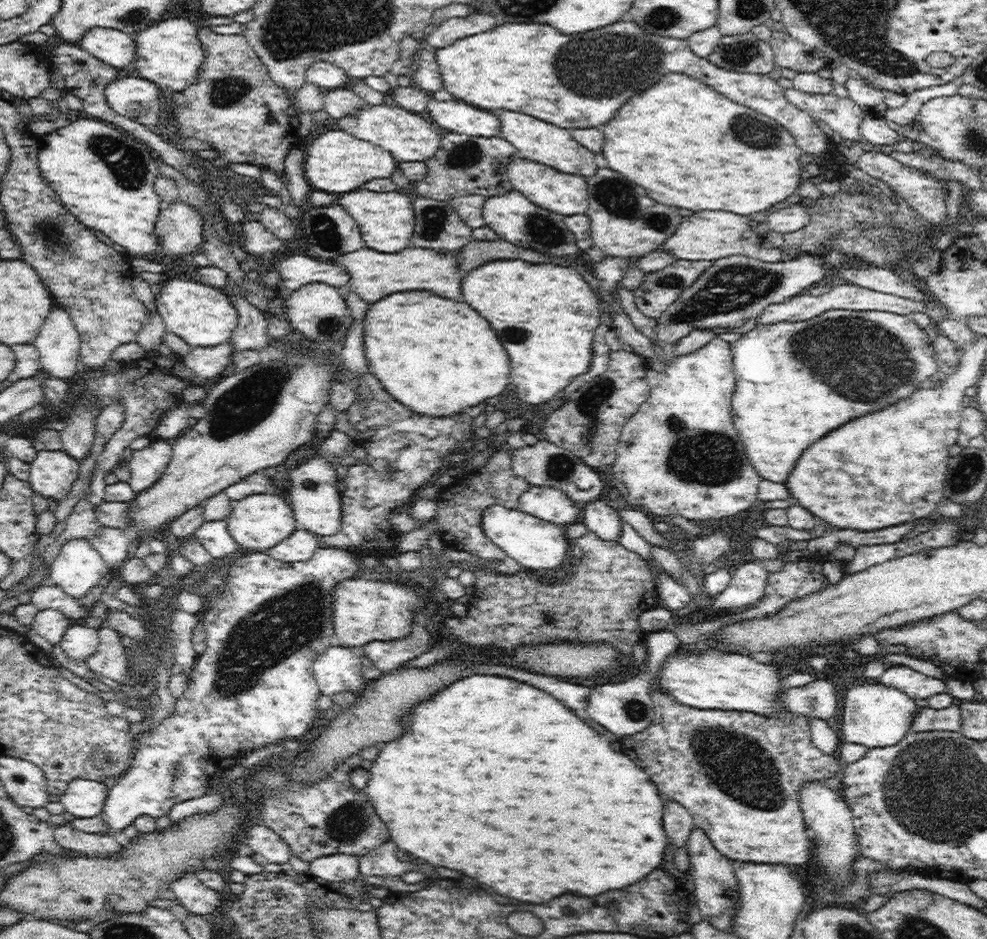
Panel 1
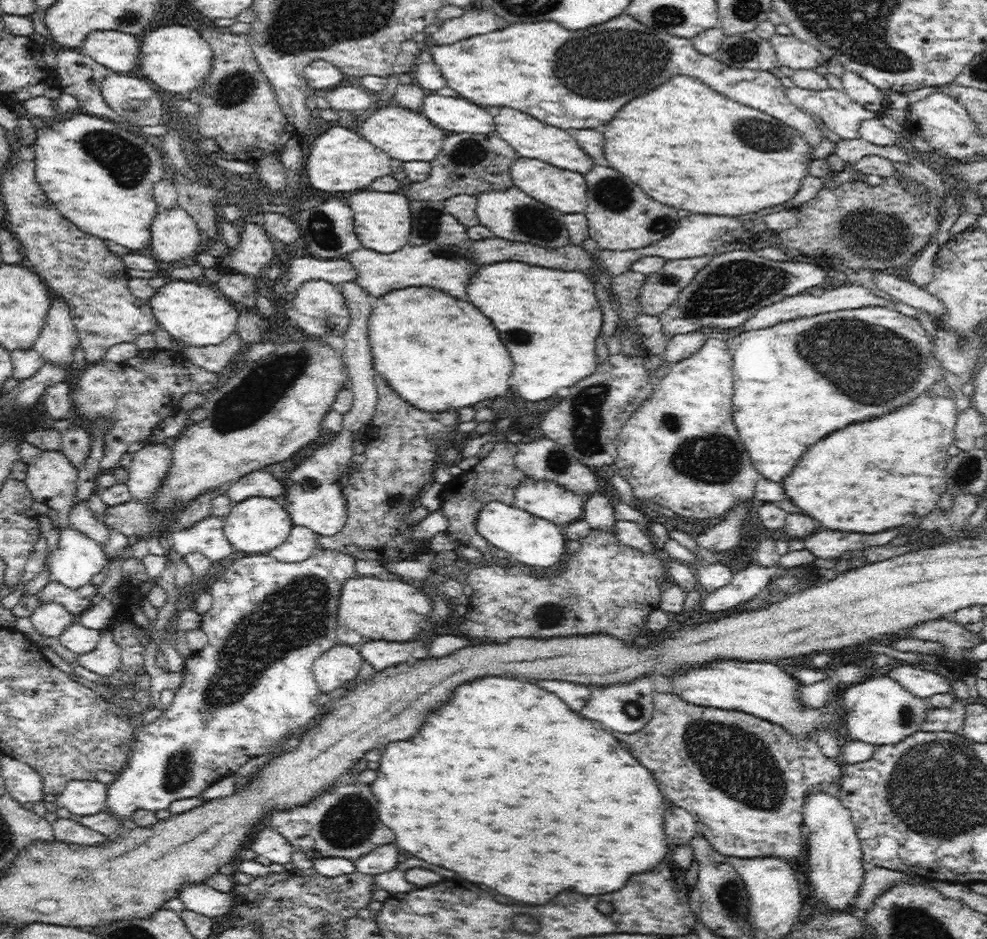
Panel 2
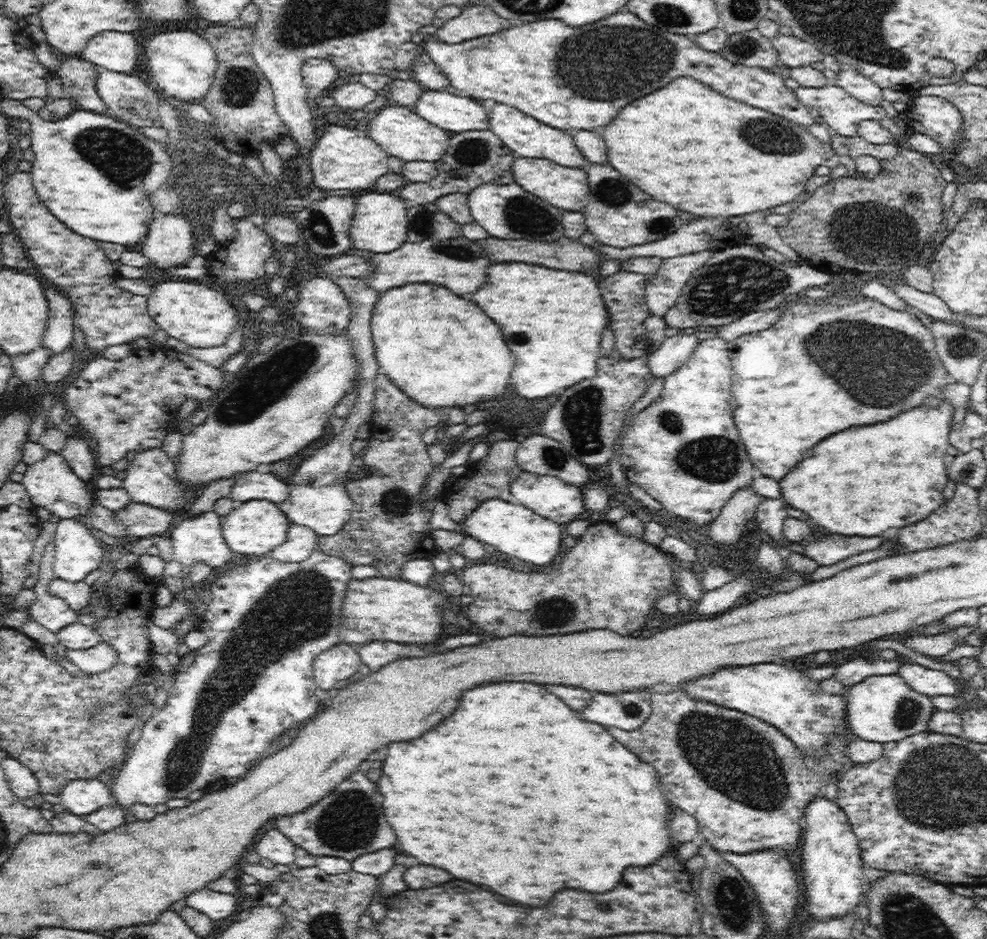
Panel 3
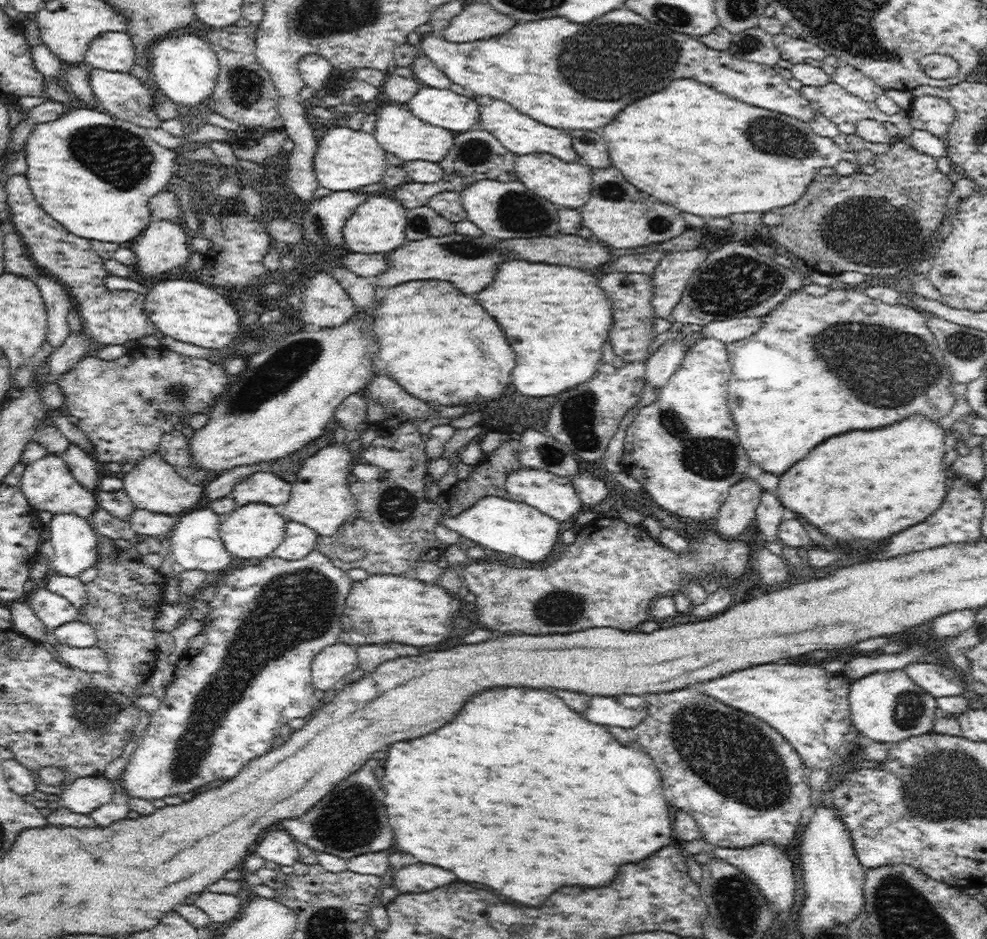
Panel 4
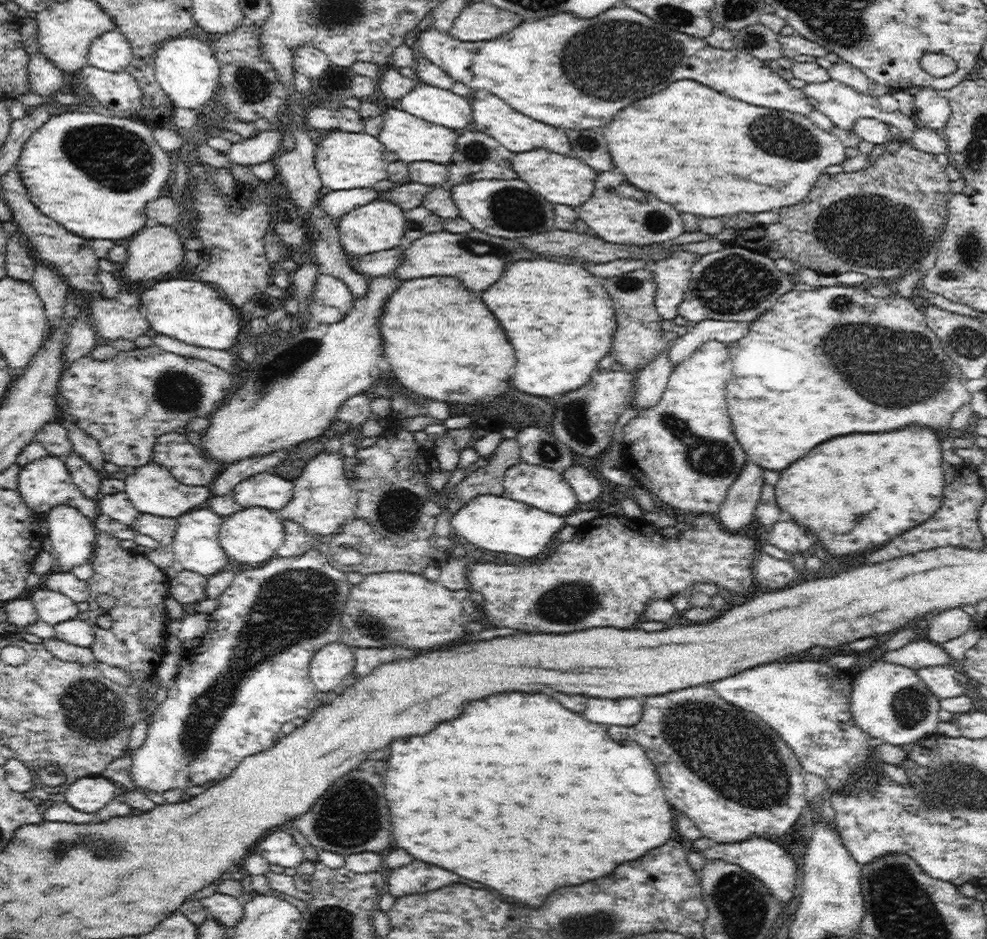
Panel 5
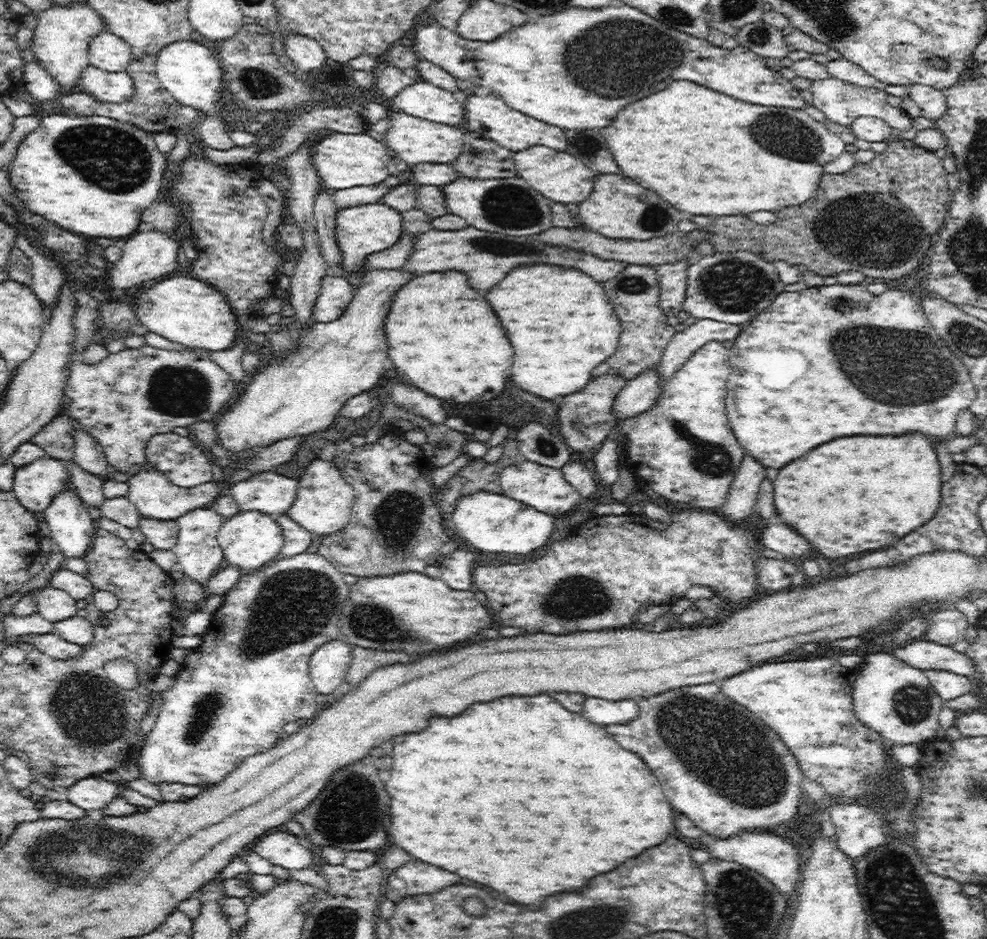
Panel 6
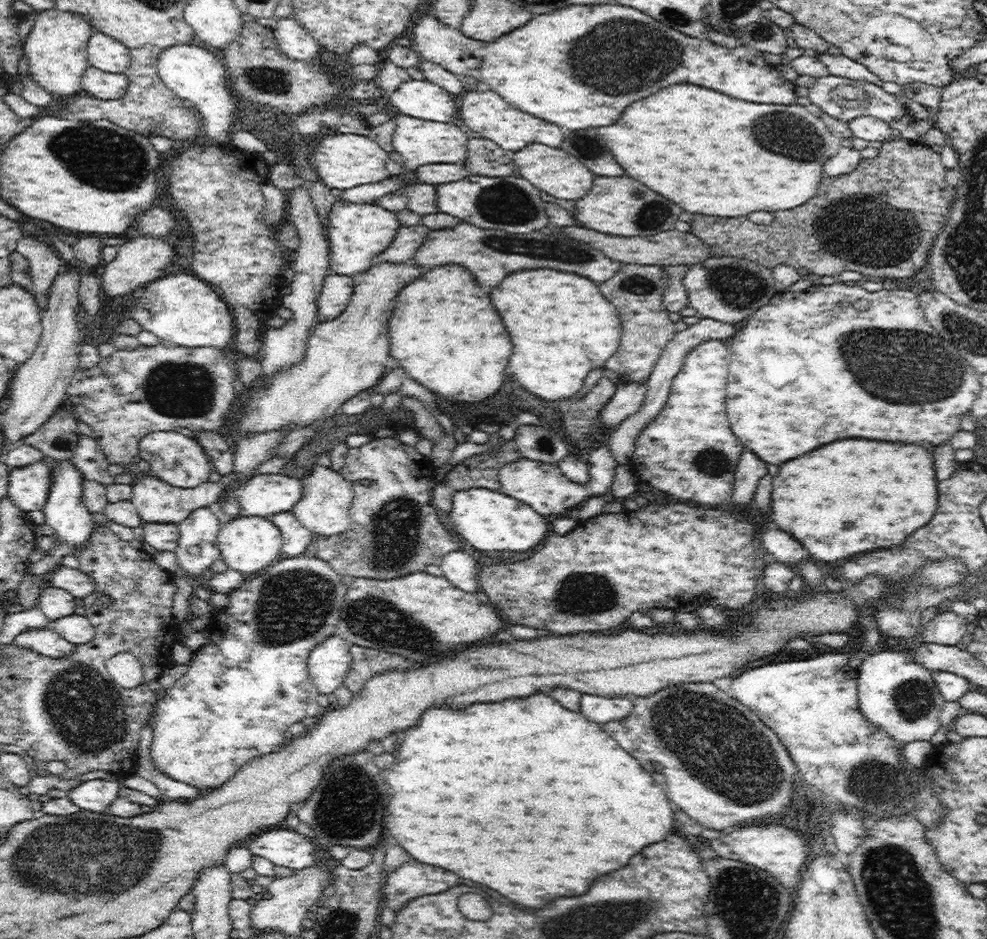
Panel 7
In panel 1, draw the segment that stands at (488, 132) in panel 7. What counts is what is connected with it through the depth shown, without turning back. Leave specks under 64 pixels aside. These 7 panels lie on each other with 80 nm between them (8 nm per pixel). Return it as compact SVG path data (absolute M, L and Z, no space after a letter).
M508 110L502 112L500 122L502 122L500 135L516 147L518 156L535 160L568 174L578 174L584 177L596 174L598 166L594 162L594 154L588 148L580 146L580 143L572 138L571 130L560 128L555 124L548 124L544 120L536 120L534 116L526 116L520 112L508 112Z

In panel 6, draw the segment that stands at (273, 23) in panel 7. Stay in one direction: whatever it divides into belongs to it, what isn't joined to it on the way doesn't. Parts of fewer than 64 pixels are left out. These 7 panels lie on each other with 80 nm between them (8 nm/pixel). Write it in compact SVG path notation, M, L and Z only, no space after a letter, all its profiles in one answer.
M288 32L283 40L285 52L293 65L304 73L318 70L328 57L325 50L312 38Z

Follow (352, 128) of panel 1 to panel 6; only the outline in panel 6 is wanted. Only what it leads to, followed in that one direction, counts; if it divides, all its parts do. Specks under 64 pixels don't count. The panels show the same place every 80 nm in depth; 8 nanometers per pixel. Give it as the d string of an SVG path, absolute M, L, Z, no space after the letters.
M394 110L394 114L390 113L390 117L391 127L385 136L385 141L387 146L392 150L396 150L396 154L408 164L409 171L415 164L423 162L451 163L463 151L462 147L466 133L466 129L463 126L456 127L432 122L398 110Z

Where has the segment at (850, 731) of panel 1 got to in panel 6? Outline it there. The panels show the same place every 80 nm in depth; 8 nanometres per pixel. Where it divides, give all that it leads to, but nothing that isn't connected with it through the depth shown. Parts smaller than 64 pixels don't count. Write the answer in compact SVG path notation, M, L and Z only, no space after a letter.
M892 652L870 654L860 664L862 666L856 666L858 670L852 693L858 720L893 745L934 740L939 728L938 713L944 708L943 698L931 686L925 671L898 660Z

